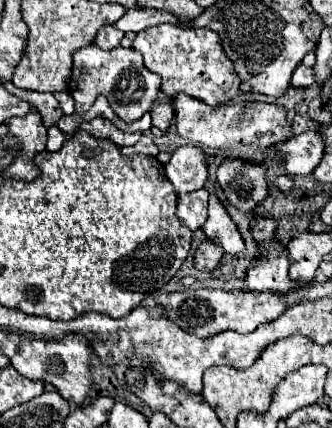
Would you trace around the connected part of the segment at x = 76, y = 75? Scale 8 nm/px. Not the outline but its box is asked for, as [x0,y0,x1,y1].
[68,45,162,123]

